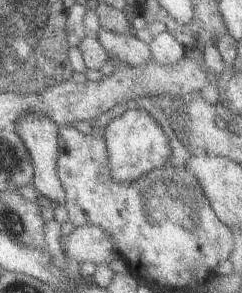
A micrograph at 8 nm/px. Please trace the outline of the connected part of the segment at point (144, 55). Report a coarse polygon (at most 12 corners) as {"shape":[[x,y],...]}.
{"shape":[[100,27],[101,47],[127,65],[153,61],[133,33]]}

